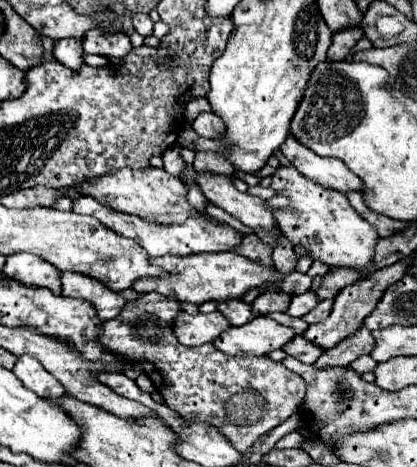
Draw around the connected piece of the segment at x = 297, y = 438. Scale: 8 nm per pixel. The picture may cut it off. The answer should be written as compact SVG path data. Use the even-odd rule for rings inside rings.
M294 431L294 433L284 435L284 437L276 443L276 447L280 447L280 449L284 449L284 447L300 447L302 443L304 443L304 435L302 435L300 431Z

